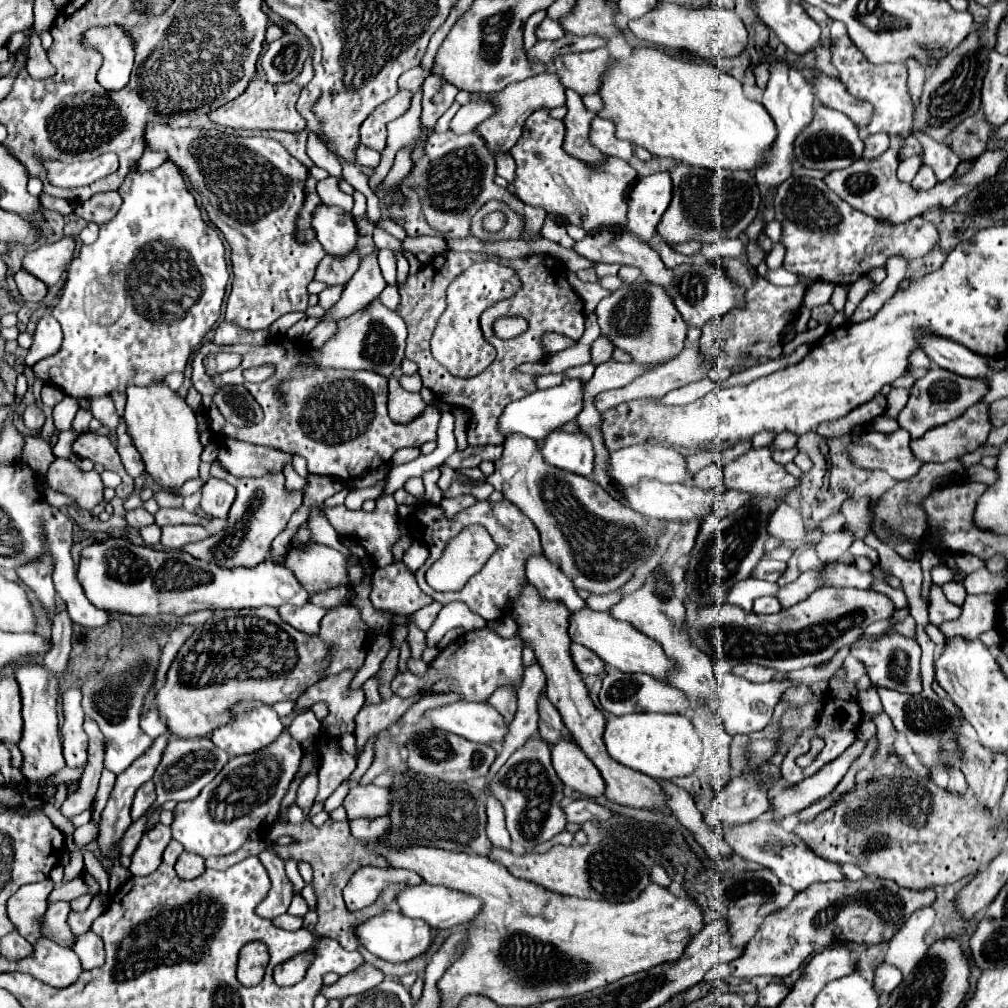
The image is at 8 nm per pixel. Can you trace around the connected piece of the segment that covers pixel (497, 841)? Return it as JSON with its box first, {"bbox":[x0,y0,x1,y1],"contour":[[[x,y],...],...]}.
{"bbox":[485,791,511,851],"contour":[[[485,791],[485,793],[487,793],[487,817],[489,817],[487,837],[493,843],[493,847],[511,851],[511,839],[509,839],[509,833],[505,829],[505,815],[503,815],[501,803],[489,791]]]}

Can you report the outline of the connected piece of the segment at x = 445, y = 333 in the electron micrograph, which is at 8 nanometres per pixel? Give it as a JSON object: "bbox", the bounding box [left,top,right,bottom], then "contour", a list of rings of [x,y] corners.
{"bbox":[431,263,521,377],"contour":[[[475,263],[447,288],[447,309],[431,339],[433,357],[455,377],[475,377],[495,361],[495,349],[483,339],[479,317],[495,301],[510,298],[521,287],[517,273],[499,263]]]}

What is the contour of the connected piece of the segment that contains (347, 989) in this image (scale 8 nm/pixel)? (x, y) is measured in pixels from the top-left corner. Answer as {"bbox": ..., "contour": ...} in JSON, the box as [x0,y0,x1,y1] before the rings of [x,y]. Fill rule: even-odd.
{"bbox":[321,963,385,999],"contour":[[[364,963],[355,971],[343,975],[337,979],[337,983],[333,985],[323,985],[321,989],[321,995],[325,995],[327,999],[345,999],[350,995],[358,995],[373,989],[385,979],[385,975],[375,969],[373,965],[367,965]]]}

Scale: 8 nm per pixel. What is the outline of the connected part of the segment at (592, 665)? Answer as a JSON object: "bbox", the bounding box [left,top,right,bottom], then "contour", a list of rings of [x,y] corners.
{"bbox":[571,643,605,675],"contour":[[[577,643],[571,645],[571,657],[581,675],[595,675],[595,673],[601,673],[605,667],[605,663],[593,651],[589,651]]]}

